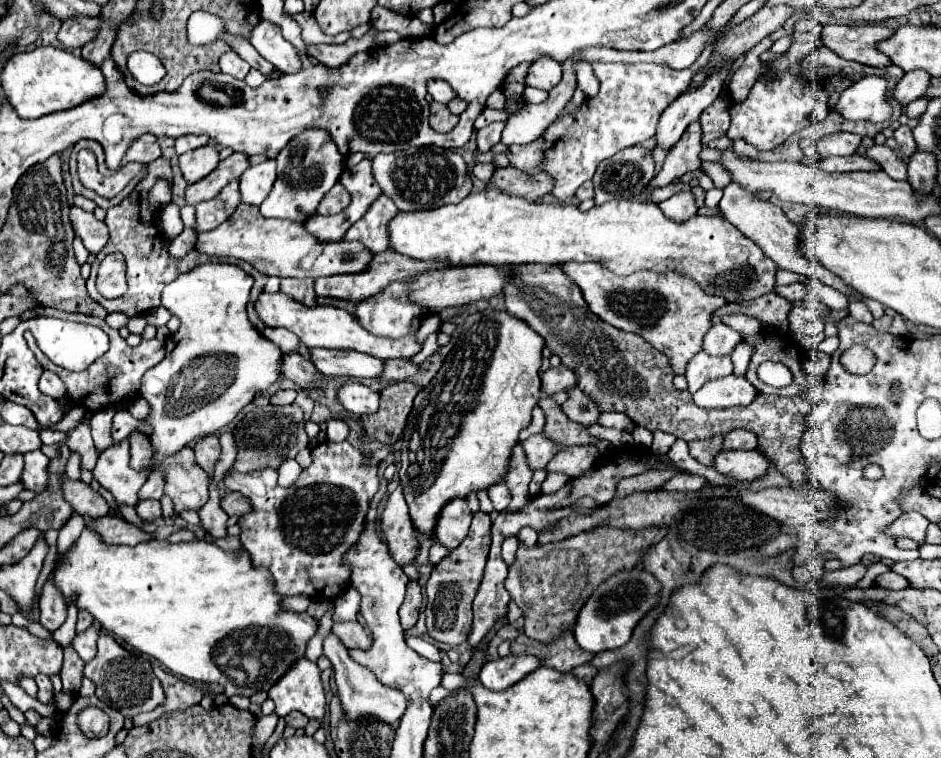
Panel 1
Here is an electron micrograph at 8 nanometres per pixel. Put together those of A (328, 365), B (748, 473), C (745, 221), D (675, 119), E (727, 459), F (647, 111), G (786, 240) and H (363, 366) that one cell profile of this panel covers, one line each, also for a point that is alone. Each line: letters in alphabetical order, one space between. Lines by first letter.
A H
B E
C G
D
F

